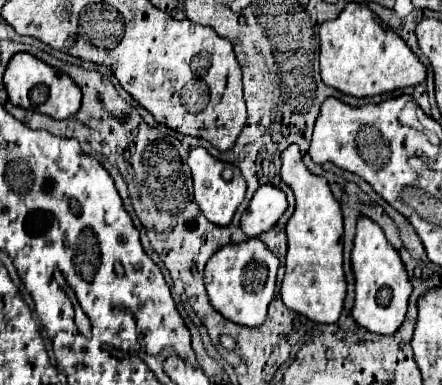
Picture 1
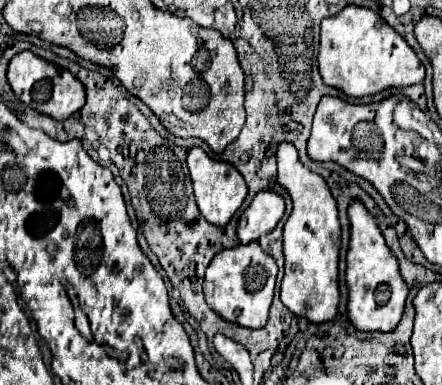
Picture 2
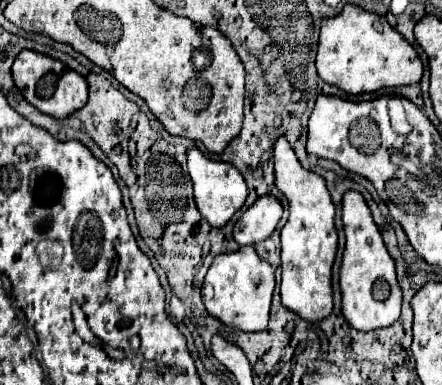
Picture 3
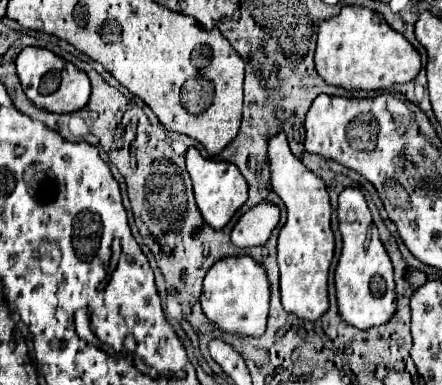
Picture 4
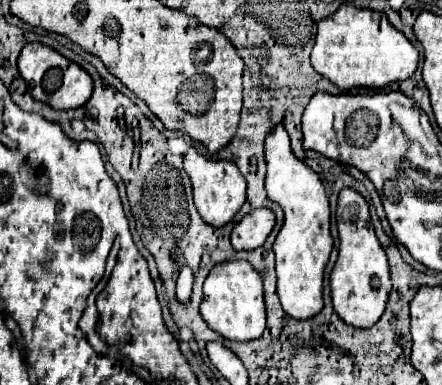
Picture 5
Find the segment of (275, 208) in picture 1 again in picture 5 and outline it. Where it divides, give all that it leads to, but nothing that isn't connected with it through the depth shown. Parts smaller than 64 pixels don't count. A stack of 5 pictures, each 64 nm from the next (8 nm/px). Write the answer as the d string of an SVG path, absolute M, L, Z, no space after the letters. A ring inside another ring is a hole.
M260 208L256 212L246 214L232 230L232 246L234 250L256 250L260 248L268 234L272 232L276 218L270 210Z

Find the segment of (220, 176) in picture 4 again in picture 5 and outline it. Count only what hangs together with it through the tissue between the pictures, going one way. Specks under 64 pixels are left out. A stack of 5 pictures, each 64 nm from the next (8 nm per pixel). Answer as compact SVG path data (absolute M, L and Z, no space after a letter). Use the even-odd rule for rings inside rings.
M190 148L184 156L184 170L190 176L190 182L194 188L194 204L202 220L218 228L228 224L246 200L246 180L236 168L236 164L228 160L208 160L196 148Z

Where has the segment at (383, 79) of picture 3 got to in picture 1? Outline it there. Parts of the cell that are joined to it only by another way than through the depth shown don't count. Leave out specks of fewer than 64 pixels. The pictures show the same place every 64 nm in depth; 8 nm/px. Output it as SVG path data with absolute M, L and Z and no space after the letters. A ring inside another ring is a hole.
M350 2L338 18L326 20L320 28L320 74L326 86L364 98L422 84L426 80L426 66L370 8Z

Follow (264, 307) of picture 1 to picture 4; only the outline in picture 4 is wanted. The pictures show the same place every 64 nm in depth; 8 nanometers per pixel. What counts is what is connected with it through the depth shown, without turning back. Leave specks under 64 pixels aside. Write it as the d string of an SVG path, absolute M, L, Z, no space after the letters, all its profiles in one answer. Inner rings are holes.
M230 256L218 260L204 278L204 290L200 296L202 310L206 318L228 334L238 336L260 336L266 330L268 318L268 298L270 286L266 278L266 270L256 264L250 256Z

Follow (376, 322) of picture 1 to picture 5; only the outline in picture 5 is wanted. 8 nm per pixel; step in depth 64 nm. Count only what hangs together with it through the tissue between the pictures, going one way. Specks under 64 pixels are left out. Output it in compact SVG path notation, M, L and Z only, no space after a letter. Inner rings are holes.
M344 188L338 196L336 208L340 250L338 260L330 274L330 296L336 314L350 326L372 326L386 308L386 298L390 292L390 272L386 254L374 234L370 222L368 202L352 188Z

